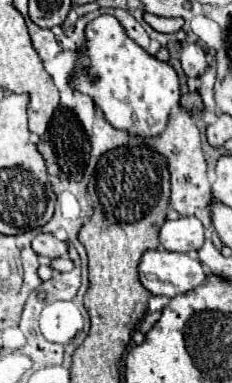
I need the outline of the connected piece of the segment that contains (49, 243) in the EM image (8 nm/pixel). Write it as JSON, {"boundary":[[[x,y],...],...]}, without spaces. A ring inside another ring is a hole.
{"boundary":[[[38,234],[38,236],[32,240],[32,250],[34,250],[38,256],[58,258],[58,256],[64,256],[64,254],[66,254],[68,246],[66,246],[66,242],[56,240],[52,234]]]}

